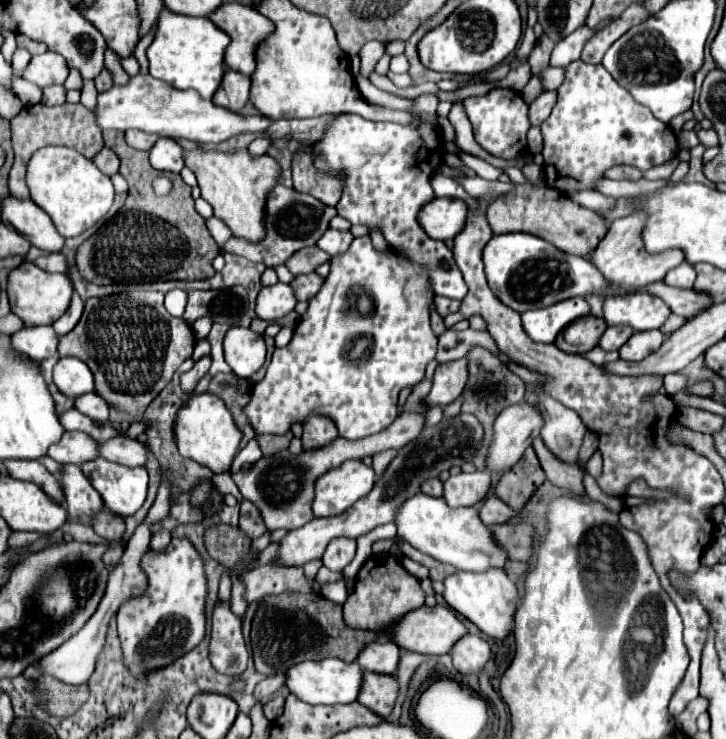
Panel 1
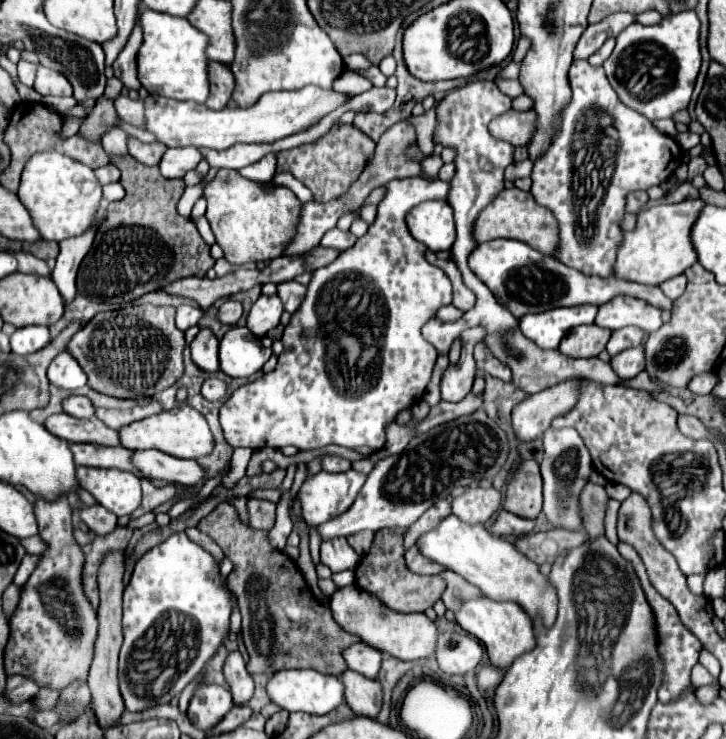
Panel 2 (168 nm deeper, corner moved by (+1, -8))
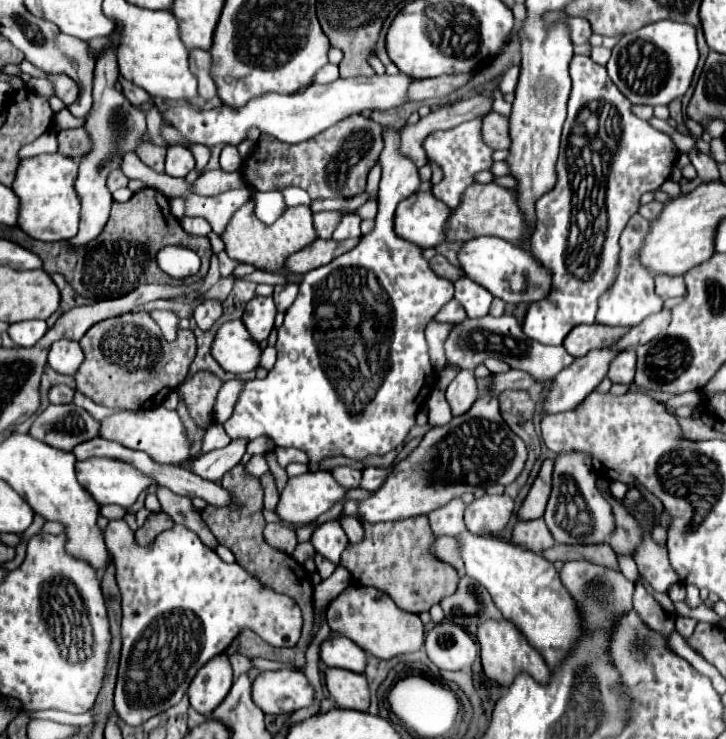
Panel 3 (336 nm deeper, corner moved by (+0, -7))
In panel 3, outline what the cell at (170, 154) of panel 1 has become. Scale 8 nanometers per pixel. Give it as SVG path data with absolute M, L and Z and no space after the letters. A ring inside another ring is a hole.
M169 147L165 159L165 173L171 177L185 177L195 167L193 153L187 147Z

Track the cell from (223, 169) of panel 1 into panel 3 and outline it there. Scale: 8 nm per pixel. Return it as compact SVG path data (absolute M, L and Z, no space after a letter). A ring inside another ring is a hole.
M249 199L245 205L241 205L235 215L231 217L227 229L221 235L223 243L225 243L225 251L231 259L239 261L239 263L251 263L257 269L263 271L271 271L271 273L281 273L283 269L279 269L279 265L283 265L283 261L307 247L311 241L315 241L315 229L313 229L313 219L311 219L311 209L307 205L297 205L297 207L285 207L283 215L273 223L273 225L265 225L263 221L259 221L255 217L255 203L253 199Z

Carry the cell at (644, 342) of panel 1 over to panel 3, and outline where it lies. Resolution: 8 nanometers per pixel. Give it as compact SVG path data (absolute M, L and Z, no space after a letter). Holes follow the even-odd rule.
M625 349L621 351L609 365L609 373L607 377L613 383L633 383L635 377L635 351L633 349Z

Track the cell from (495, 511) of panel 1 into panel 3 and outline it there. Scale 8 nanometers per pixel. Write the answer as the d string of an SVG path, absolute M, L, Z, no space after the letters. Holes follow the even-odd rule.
M533 519L533 521L517 521L513 527L513 535L511 541L515 545L527 547L531 551L539 551L545 547L551 547L555 543L555 539L551 537L547 525L543 519Z

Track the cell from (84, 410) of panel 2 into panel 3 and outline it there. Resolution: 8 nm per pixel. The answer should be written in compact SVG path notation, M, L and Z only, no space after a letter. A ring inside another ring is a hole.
M55 385L49 391L49 401L55 405L67 405L67 403L73 403L73 395L75 395L75 391L69 389L67 385Z

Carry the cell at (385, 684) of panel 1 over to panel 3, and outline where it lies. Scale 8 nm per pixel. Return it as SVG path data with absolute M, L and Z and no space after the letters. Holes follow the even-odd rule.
M327 669L325 679L329 695L339 707L355 711L369 709L369 685L365 675L347 669Z

